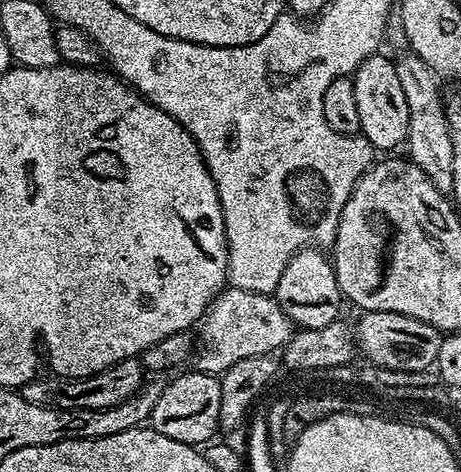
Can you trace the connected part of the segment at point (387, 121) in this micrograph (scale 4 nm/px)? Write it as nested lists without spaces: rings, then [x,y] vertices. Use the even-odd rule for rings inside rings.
[[[375,54],[369,56],[352,73],[356,90],[356,106],[360,113],[361,135],[379,153],[386,154],[389,148],[405,145],[408,134],[408,101],[404,98],[404,85],[394,69],[391,57]]]

